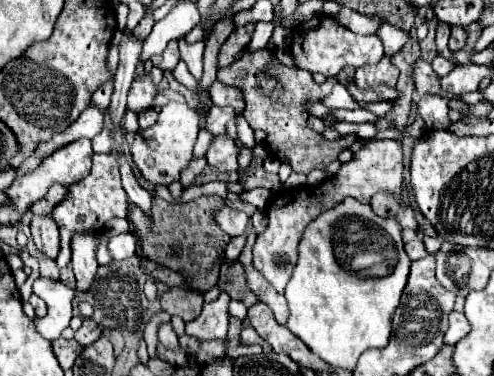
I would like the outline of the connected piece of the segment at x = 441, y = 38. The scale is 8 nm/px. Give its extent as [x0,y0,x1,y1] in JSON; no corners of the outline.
[435,22,460,67]

